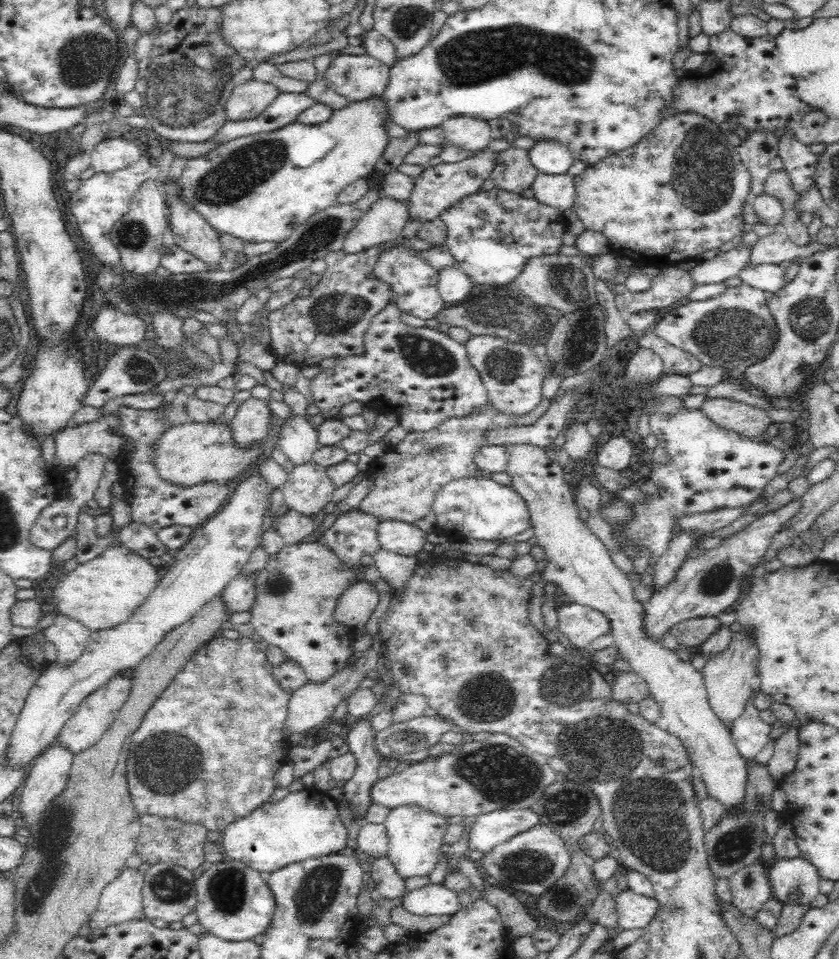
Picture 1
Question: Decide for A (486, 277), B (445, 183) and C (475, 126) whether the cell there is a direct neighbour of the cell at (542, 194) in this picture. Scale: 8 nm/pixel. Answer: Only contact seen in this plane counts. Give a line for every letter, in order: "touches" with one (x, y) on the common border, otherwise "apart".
A: touches (547, 205)
B: apart
C: apart

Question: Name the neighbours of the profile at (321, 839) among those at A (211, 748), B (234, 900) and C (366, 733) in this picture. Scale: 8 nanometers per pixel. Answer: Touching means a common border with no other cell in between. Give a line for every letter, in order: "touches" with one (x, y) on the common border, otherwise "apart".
A: touches (244, 815)
B: touches (245, 864)
C: touches (332, 797)

